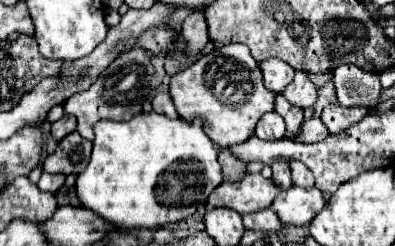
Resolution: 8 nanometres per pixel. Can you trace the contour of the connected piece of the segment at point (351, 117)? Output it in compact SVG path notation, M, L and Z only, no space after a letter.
M335 103L323 109L321 119L327 125L329 133L341 133L349 125L359 123L367 113L369 109L363 109L363 107L341 107L339 103Z

